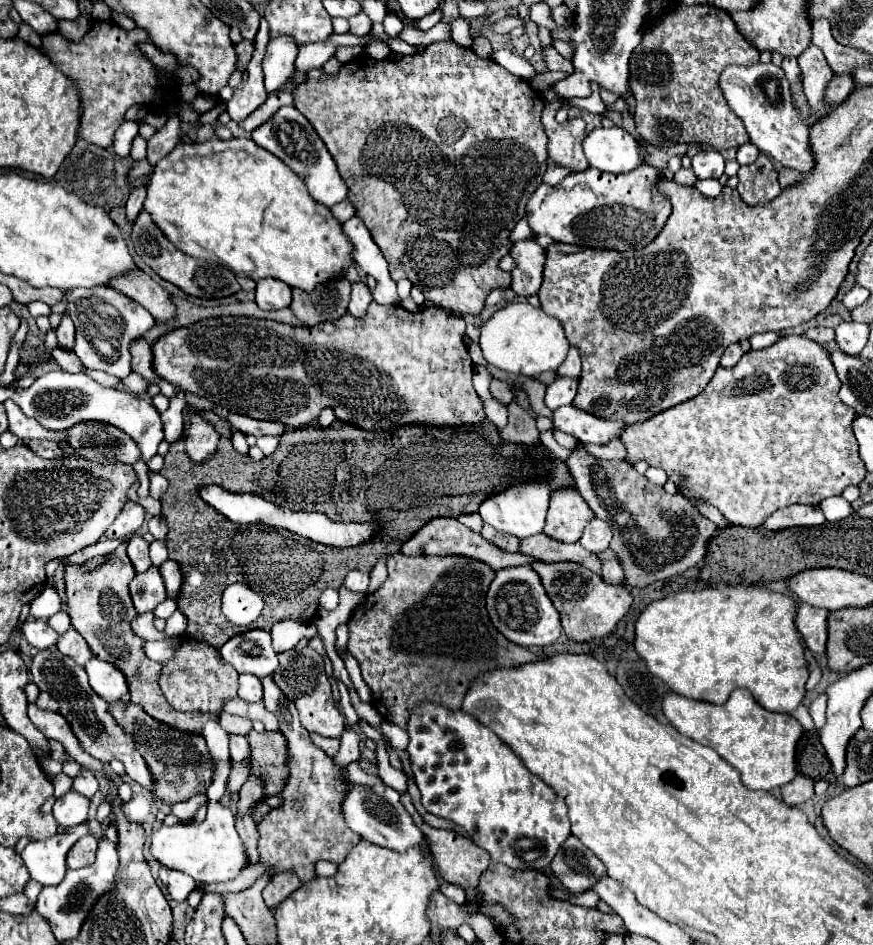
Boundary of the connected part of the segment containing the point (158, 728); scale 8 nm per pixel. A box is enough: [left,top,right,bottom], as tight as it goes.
[109,699,215,805]

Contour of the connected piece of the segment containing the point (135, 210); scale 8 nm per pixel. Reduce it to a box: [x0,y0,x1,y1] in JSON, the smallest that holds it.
[127,183,147,221]

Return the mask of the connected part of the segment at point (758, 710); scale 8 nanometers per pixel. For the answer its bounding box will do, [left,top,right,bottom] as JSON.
[663,689,803,789]

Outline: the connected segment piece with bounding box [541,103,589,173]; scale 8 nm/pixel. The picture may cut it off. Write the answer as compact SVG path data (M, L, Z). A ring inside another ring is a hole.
M549 103L543 109L543 123L545 133L549 137L547 151L549 157L561 165L569 167L573 173L583 171L589 167L585 155L583 155L583 139L585 139L585 121L579 119L567 119L565 123L555 121L555 113L559 109L559 103ZM549 107L555 107L549 111Z

